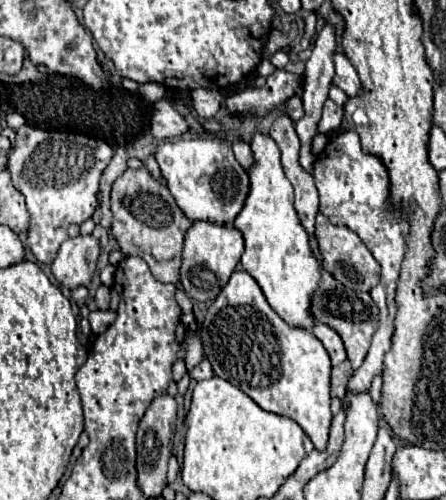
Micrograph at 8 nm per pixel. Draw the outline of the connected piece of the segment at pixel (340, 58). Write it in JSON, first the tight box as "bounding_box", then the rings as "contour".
{"bounding_box":[333,55,363,97],"contour":[[[335,55],[335,77],[333,85],[337,85],[347,97],[359,97],[363,93],[357,69],[345,55]]]}

